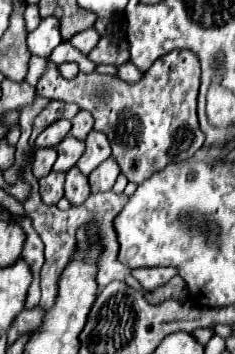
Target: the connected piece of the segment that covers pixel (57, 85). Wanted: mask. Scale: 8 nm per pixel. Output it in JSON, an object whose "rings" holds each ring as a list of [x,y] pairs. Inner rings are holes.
{"rings":[[[175,50],[165,58],[159,58],[135,84],[99,72],[79,72],[73,80],[65,80],[57,72],[57,66],[49,62],[35,90],[47,100],[75,102],[81,110],[89,110],[95,120],[93,130],[99,130],[109,138],[113,158],[121,172],[129,182],[141,184],[167,164],[185,162],[203,146],[205,134],[197,122],[199,74],[199,62],[189,50]]]}

